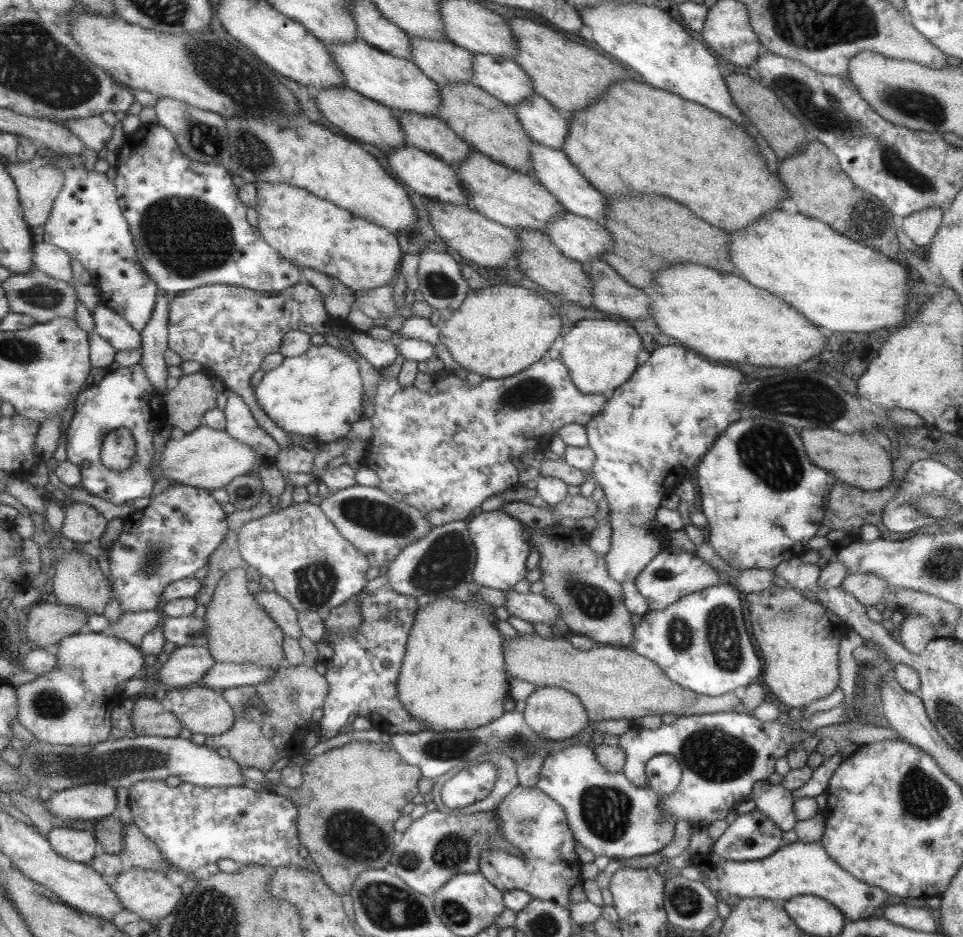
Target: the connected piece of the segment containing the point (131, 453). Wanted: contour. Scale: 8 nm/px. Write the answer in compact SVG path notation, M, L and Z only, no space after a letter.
M116 428L106 434L101 448L102 464L108 470L124 472L136 456L136 441L128 428Z

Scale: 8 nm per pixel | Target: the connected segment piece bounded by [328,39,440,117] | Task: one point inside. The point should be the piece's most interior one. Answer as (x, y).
(396, 83)

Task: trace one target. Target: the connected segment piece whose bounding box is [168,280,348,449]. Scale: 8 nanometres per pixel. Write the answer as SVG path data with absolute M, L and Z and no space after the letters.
M304 280L268 296L252 288L208 284L173 297L169 310L168 346L184 361L196 360L202 364L201 372L212 380L220 380L226 389L242 396L258 424L285 449L294 445L294 442L288 433L260 408L250 378L260 369L268 354L279 351L287 332L304 331L312 336L330 331L334 333L334 327L348 325L338 324L336 320L337 318L328 314L320 292Z

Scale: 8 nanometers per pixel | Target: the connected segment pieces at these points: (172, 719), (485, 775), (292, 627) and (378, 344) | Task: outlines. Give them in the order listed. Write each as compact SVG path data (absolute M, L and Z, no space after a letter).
M145 696L134 698L130 717L132 717L132 729L138 735L176 738L183 728L182 722L163 701Z
M487 758L446 780L442 786L441 800L449 809L454 810L475 804L491 794L496 778L498 767Z
M259 592L255 598L272 620L280 626L285 636L300 638L303 635L297 618L297 610L276 592Z
M358 329L358 342L352 342L354 350L366 356L376 368L384 369L394 364L397 356L396 345L390 341L374 339L368 332Z

